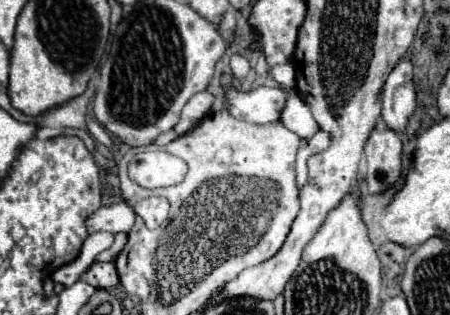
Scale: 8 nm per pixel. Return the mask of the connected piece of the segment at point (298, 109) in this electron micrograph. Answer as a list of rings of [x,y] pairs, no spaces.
[[[292,93],[286,101],[286,107],[282,111],[282,117],[280,117],[280,123],[284,127],[288,127],[290,131],[294,131],[300,139],[312,139],[316,133],[318,133],[318,123],[314,121],[312,113],[310,113],[310,107],[302,101],[300,95]]]

